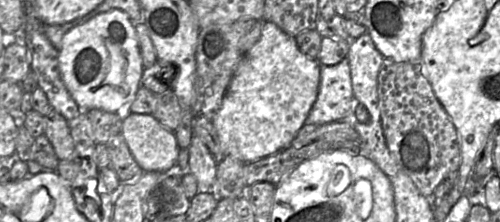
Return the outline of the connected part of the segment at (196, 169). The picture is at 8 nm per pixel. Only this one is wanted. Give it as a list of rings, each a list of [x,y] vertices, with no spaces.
[[[195,134],[189,150],[189,171],[196,177],[198,192],[210,192],[216,180],[218,162]]]

